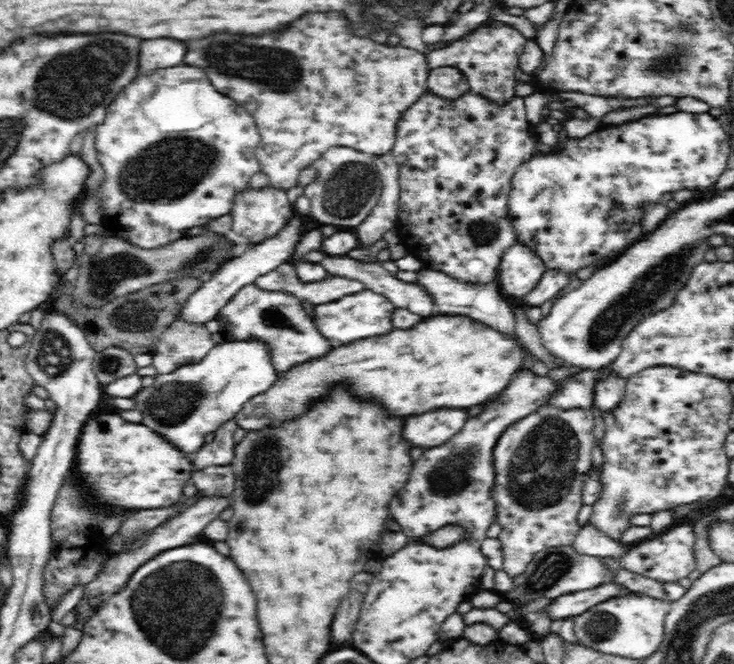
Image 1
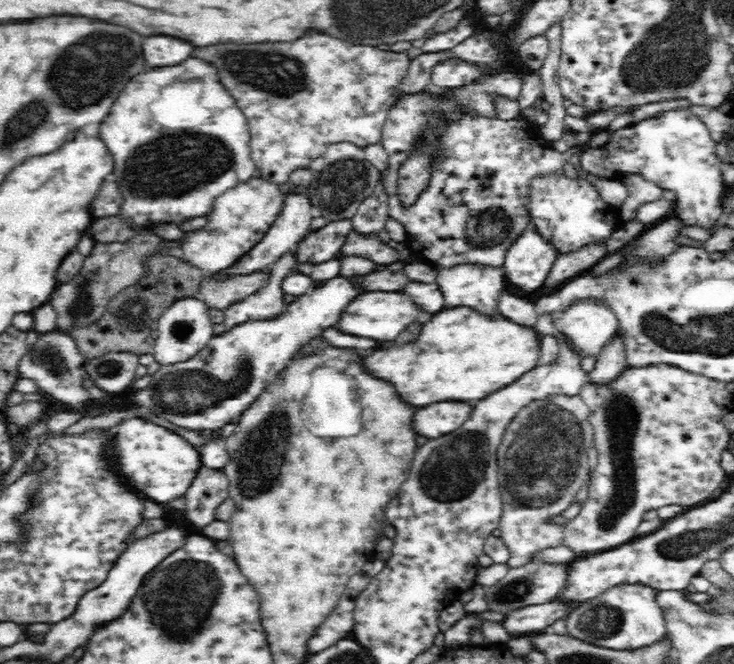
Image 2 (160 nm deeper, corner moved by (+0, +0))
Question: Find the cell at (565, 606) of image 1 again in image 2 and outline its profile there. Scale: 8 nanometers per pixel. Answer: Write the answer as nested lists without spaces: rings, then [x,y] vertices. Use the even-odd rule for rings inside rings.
[[[554,599],[544,604],[533,604],[520,608],[520,610],[512,610],[512,614],[505,616],[502,621],[504,627],[508,629],[508,633],[512,637],[526,636],[531,632],[545,632],[550,630],[550,625],[556,620],[566,620],[568,614],[578,608],[582,601],[566,601],[566,599]]]

